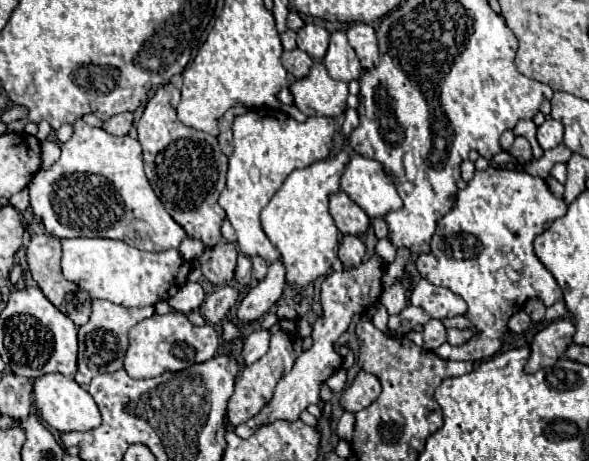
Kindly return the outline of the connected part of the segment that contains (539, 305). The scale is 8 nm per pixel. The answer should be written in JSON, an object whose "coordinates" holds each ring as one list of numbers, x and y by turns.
{"coordinates":[[530,299,530,301,526,301,524,311,532,317,534,323,538,323,538,321,544,319,544,311,546,311,546,307,544,307,544,303,538,301,538,299]]}

